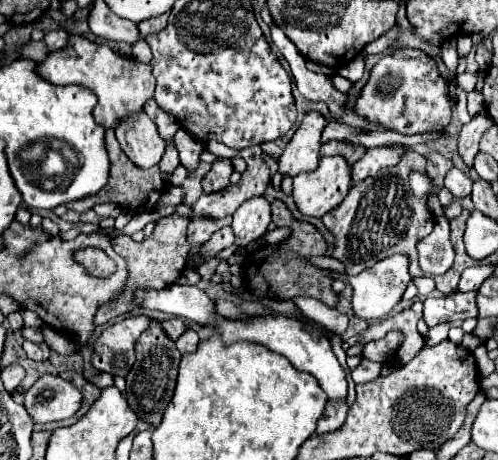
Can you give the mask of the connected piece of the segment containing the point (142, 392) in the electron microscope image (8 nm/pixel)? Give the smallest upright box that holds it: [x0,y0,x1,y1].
[125,321,181,427]

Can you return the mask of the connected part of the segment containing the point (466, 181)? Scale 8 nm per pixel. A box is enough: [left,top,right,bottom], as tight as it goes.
[445,167,473,199]

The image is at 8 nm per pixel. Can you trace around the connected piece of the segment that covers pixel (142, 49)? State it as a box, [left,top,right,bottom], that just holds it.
[133,39,151,63]

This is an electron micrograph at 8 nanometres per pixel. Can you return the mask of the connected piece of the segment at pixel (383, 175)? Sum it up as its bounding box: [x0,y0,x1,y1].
[323,151,433,277]

